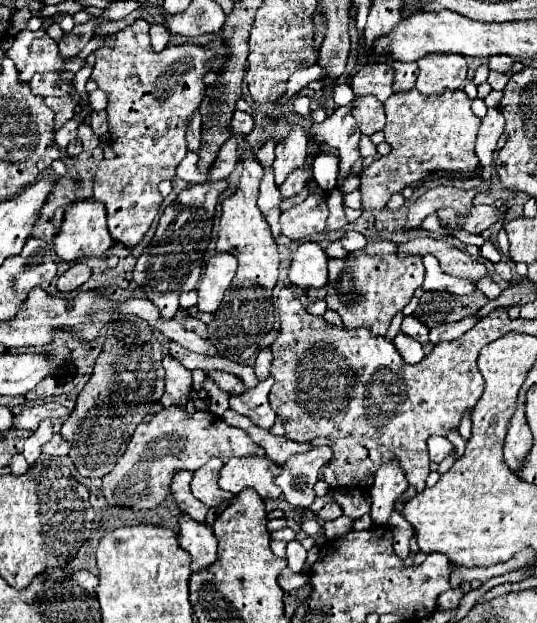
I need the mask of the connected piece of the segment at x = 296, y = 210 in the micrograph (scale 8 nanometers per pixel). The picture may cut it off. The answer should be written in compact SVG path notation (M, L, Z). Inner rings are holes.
M314 192L302 204L296 204L290 210L282 212L280 216L282 234L294 242L300 242L302 238L308 238L312 234L326 234L328 232L326 220L330 214L326 200L328 194Z

